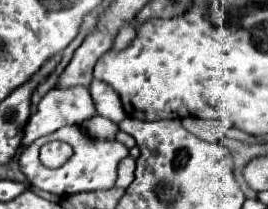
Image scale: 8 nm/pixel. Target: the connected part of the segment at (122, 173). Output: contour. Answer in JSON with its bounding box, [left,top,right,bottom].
[117,157,135,189]

